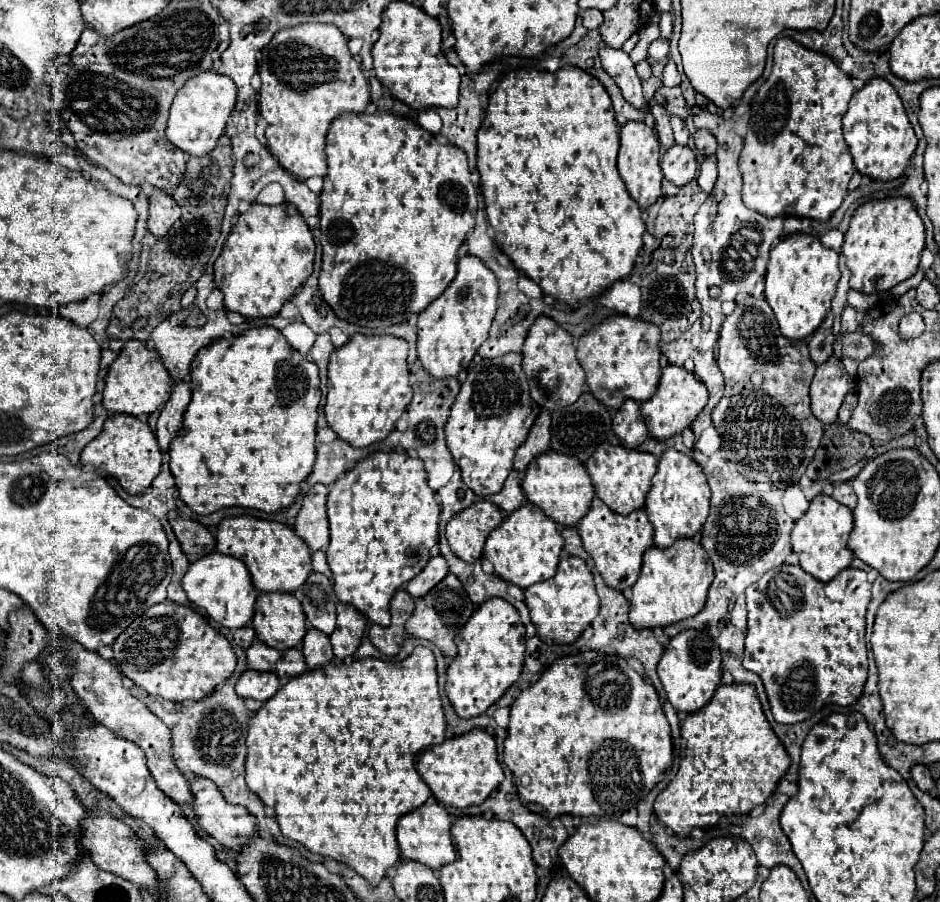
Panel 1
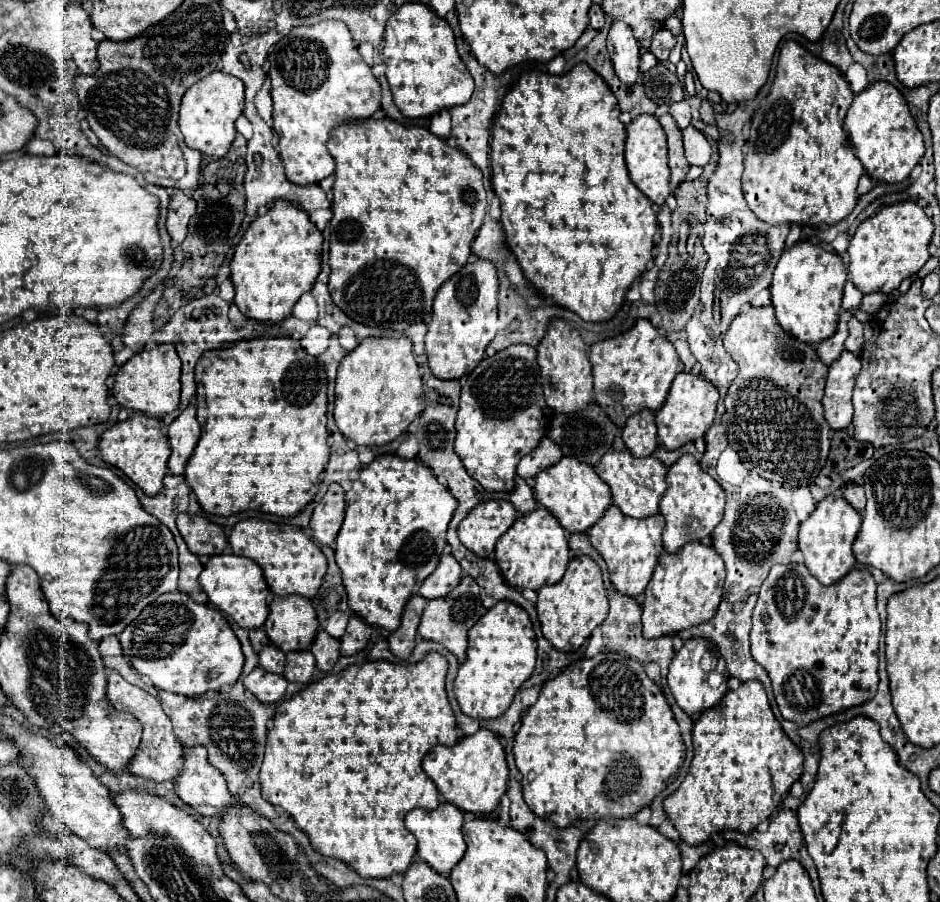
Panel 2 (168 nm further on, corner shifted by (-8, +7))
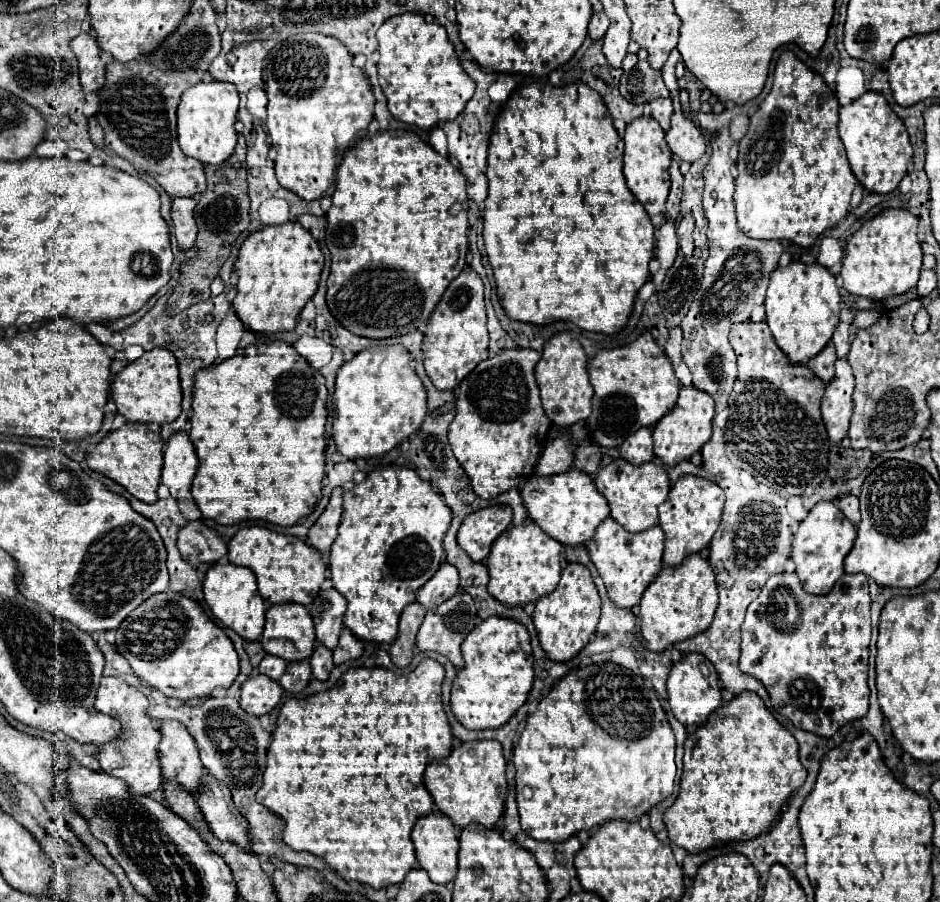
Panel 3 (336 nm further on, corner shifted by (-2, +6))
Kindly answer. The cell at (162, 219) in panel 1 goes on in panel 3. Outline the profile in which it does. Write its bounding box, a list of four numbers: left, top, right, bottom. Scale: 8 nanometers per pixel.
[171,197,197,249]

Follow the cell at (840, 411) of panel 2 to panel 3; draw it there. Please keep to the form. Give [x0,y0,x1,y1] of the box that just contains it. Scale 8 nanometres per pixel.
[821,359,853,443]

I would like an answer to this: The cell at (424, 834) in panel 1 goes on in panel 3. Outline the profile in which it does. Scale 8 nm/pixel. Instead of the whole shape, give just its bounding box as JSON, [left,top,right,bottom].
[411,813,459,885]

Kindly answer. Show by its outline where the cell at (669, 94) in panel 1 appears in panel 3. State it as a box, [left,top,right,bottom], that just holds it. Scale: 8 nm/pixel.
[619,61,669,105]

